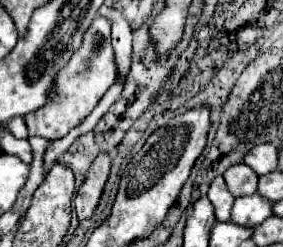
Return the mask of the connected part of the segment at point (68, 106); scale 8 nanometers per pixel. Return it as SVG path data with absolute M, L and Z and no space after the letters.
M98 16L88 28L84 36L84 44L80 50L70 58L64 72L58 76L58 94L52 102L48 102L44 108L24 116L28 134L30 136L42 136L48 140L56 140L60 136L66 136L74 126L78 126L102 100L102 96L108 92L108 88L116 80L116 70L112 68L112 46L110 46L110 20Z

